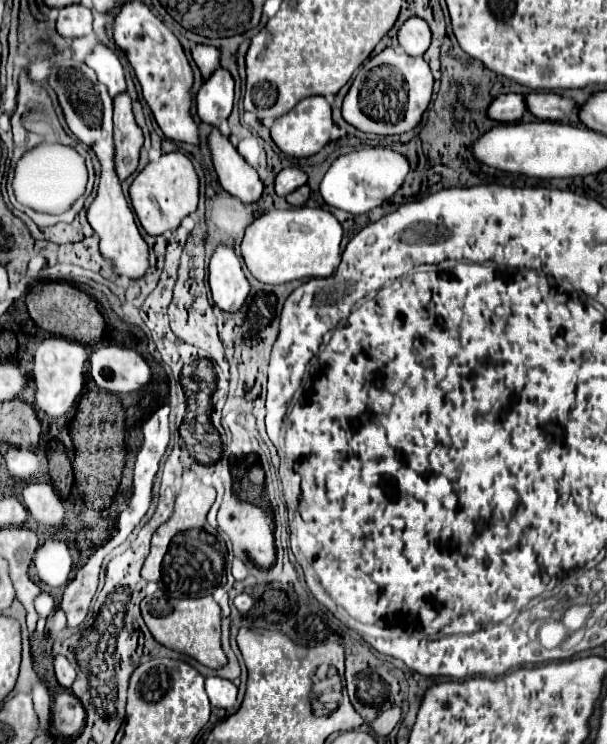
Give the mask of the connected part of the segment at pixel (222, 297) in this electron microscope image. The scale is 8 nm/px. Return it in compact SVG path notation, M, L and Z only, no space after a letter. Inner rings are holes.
M219 243L209 259L209 285L213 301L227 313L237 313L251 299L241 261L225 243Z

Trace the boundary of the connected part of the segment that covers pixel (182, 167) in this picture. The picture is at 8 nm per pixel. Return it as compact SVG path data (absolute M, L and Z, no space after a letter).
M183 153L161 155L161 161L149 163L131 185L131 203L135 215L149 235L165 235L167 231L173 231L183 217L191 215L197 209L197 197L199 177Z

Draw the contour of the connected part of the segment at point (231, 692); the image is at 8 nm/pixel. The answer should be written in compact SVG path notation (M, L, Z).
M207 677L205 691L207 691L213 707L233 709L235 699L237 699L237 687L233 681L223 679L223 677Z

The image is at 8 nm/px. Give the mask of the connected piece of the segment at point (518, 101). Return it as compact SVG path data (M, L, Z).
M517 93L499 95L487 107L487 117L493 121L499 121L499 123L513 123L513 121L521 119L525 109L527 107L525 107L523 95L517 95Z

